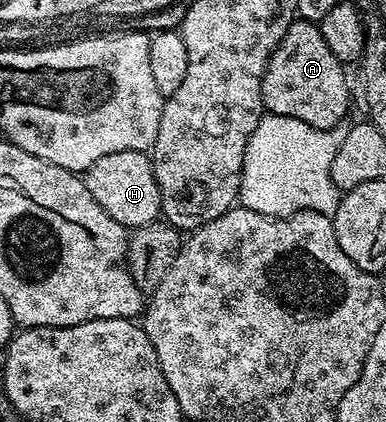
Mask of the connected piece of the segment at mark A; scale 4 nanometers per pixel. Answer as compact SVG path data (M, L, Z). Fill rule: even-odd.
M295 20L288 25L262 76L263 107L270 115L297 118L315 129L338 127L349 108L346 67L334 57L314 21Z

